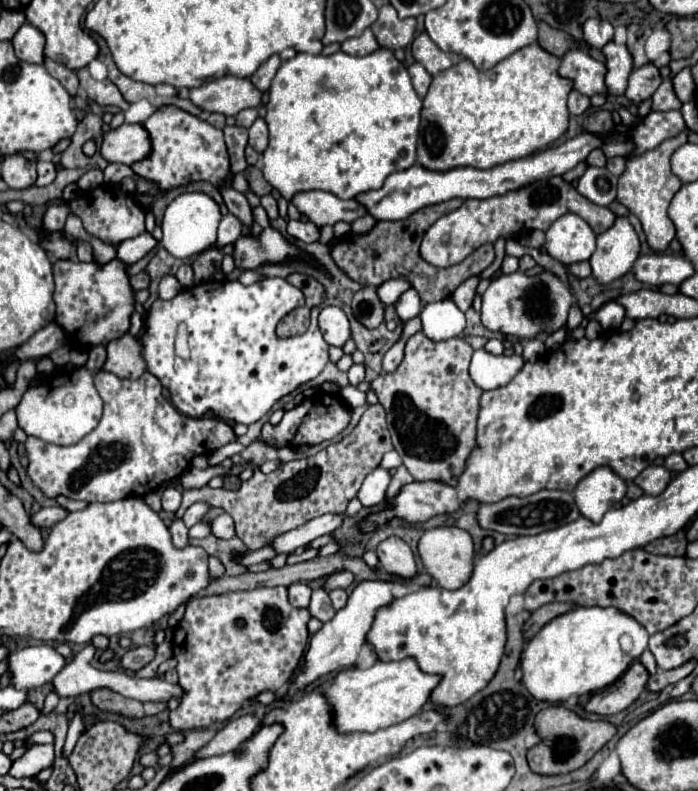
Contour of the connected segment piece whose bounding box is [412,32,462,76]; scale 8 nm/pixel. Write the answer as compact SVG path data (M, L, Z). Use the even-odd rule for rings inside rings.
M426 32L418 34L412 42L412 56L416 58L416 62L420 62L432 76L458 64L462 60L462 56L452 54L452 52L444 52L440 50L434 42L430 42L430 36Z

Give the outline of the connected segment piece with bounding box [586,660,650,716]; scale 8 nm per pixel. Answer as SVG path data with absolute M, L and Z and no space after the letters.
M636 660L624 674L618 678L616 684L592 694L592 698L586 704L588 712L600 714L600 716L610 716L616 712L622 712L628 708L644 690L648 682L648 670L640 660Z

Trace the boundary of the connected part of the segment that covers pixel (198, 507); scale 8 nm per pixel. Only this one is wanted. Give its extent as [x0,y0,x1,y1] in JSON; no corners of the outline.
[184,502,210,528]

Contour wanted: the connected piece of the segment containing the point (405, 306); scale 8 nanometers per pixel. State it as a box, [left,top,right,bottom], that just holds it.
[396,288,422,322]

